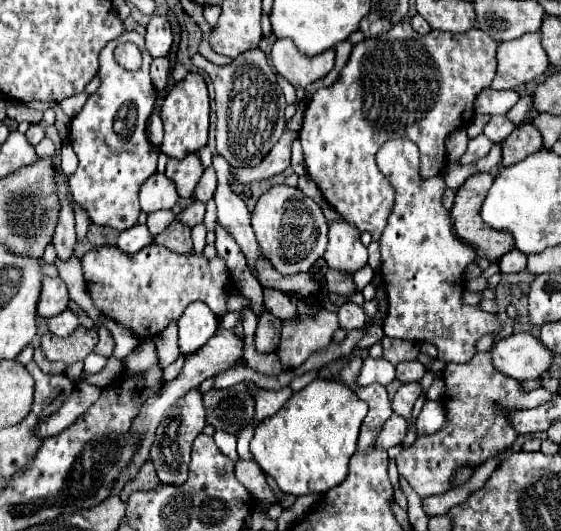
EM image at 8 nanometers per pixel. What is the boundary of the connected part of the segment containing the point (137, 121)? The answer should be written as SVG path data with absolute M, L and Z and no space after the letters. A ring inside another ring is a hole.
M124 31L120 37L110 41L100 51L100 87L92 93L82 107L82 111L70 123L70 145L78 155L78 169L68 177L70 193L78 205L82 205L90 221L106 227L114 227L124 231L136 225L140 205L138 205L138 189L140 185L156 173L158 149L148 141L146 123L154 111L156 89L150 81L150 53L144 47L144 35L138 31ZM132 41L138 45L142 53L142 67L138 71L126 71L114 61L114 49L120 43Z

